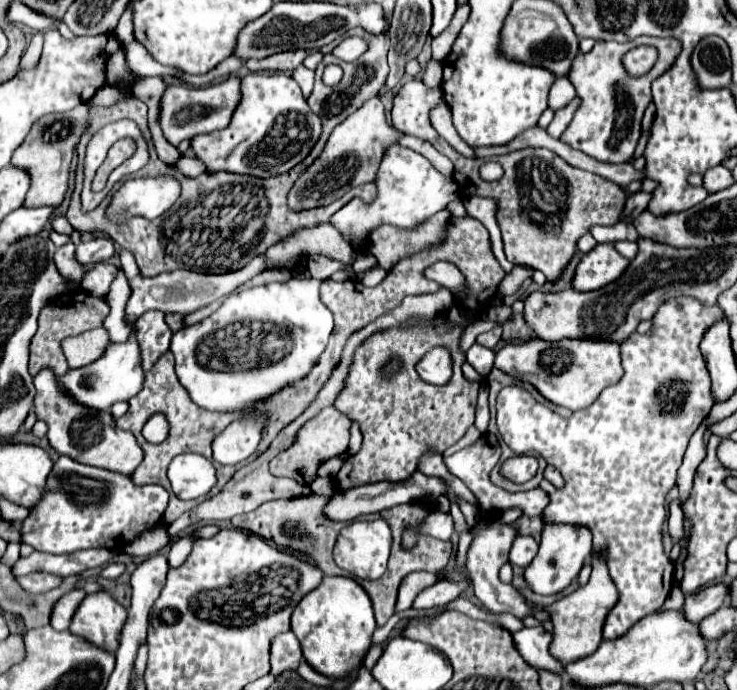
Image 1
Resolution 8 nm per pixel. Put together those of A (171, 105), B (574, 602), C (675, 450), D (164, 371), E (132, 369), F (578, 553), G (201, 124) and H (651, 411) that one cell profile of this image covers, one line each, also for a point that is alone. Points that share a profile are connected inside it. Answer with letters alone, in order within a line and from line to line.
A G
B
C H
D
E
F

